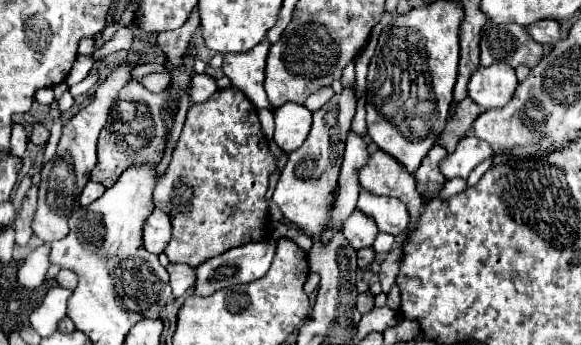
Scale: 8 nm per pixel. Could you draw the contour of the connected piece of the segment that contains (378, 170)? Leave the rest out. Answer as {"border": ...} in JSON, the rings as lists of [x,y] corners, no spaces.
{"border":[[[375,151],[359,169],[359,183],[375,195],[395,197],[403,201],[411,217],[409,232],[415,228],[423,207],[422,195],[415,187],[415,177],[407,173],[403,165],[393,161],[393,157],[389,157],[387,153]]]}

